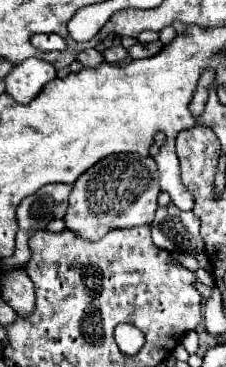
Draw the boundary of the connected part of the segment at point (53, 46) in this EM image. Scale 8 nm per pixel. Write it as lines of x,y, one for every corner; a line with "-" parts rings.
38,33
38,35
32,35
30,43
38,51
42,51
42,53
46,53
46,51
62,51
64,49
62,37
60,35
54,35
54,33

